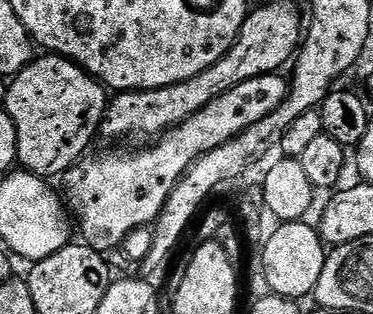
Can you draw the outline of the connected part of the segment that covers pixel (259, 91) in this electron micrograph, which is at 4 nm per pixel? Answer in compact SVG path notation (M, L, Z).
M272 73L253 77L253 81L245 81L229 89L229 93L205 105L205 109L190 115L184 123L164 131L136 155L126 155L123 151L103 151L100 155L91 153L80 159L67 170L62 180L62 190L70 214L77 220L78 234L79 231L83 234L82 242L94 251L108 253L118 243L120 246L126 241L133 229L151 227L163 212L165 201L169 201L183 174L201 156L257 125L257 121L269 117L269 113L273 113L273 109L285 101L289 83L281 76Z

